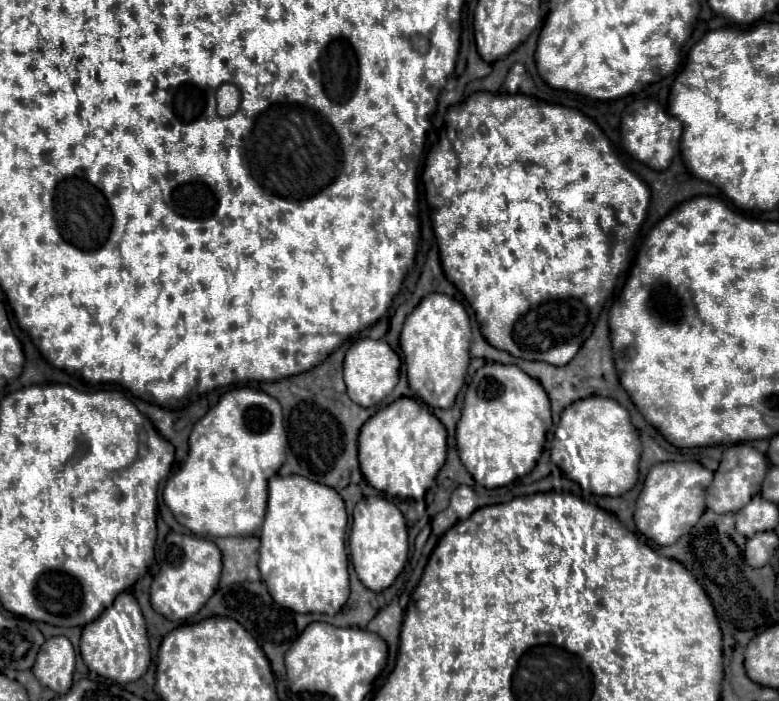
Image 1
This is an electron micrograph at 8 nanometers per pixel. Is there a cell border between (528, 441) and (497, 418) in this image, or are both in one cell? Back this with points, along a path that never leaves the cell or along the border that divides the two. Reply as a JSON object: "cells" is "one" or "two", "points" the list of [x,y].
{"cells":"one","points":[[514,424]]}

